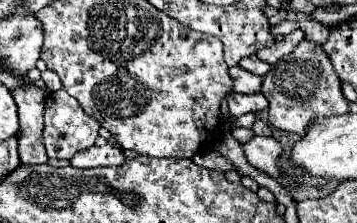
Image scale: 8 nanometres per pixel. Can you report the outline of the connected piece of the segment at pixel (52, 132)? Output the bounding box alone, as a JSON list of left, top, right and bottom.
[43,88,99,160]

